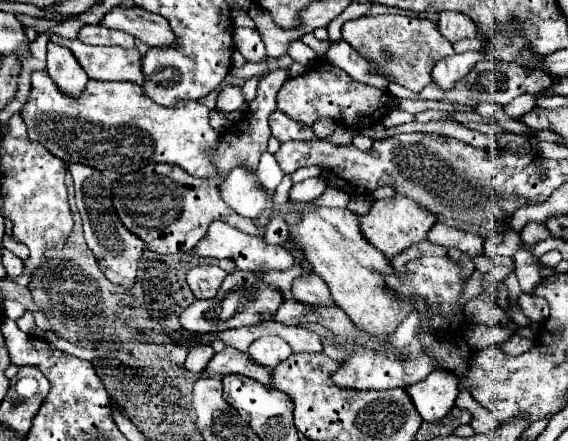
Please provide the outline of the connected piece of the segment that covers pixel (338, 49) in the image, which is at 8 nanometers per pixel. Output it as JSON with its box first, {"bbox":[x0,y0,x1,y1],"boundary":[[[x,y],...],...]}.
{"bbox":[326,40,390,90],"boundary":[[[346,40],[332,44],[330,50],[326,52],[326,58],[328,58],[330,64],[342,68],[350,78],[354,78],[362,84],[368,84],[368,86],[374,86],[374,88],[380,88],[380,90],[386,90],[388,84],[390,84],[390,80],[384,78],[382,74],[378,74],[366,62],[366,58],[362,58]]]}

